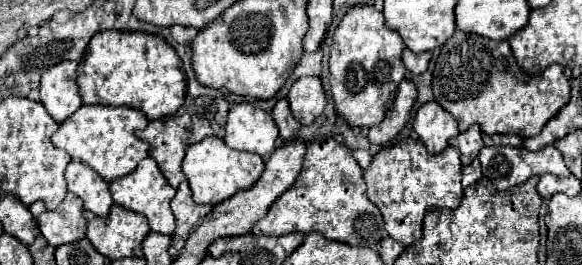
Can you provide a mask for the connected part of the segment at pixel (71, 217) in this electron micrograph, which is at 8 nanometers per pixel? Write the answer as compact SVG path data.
M68 192L64 202L56 210L48 210L44 202L34 202L30 212L38 220L42 236L52 246L62 246L68 242L82 240L86 236L86 220L82 216L82 200Z

